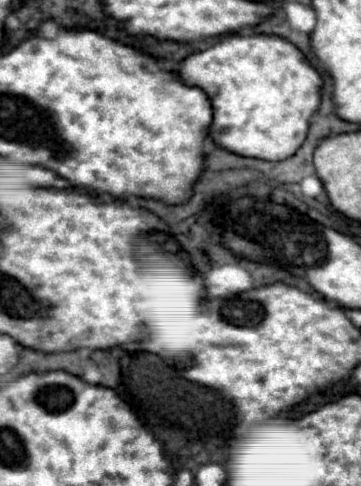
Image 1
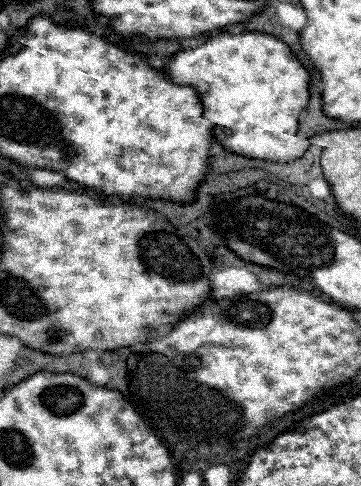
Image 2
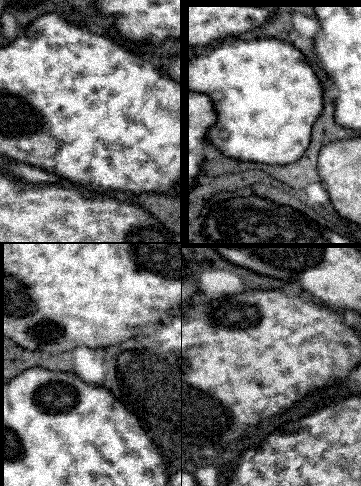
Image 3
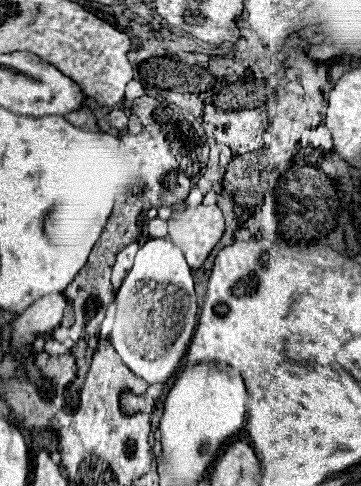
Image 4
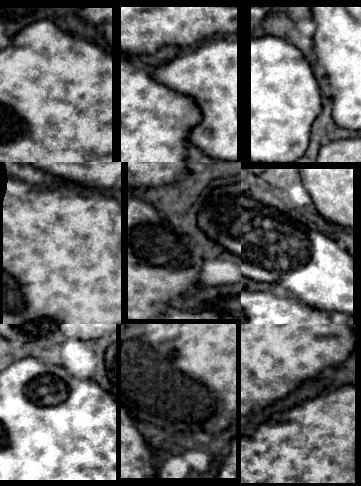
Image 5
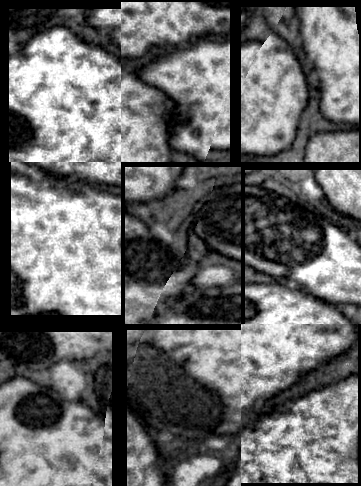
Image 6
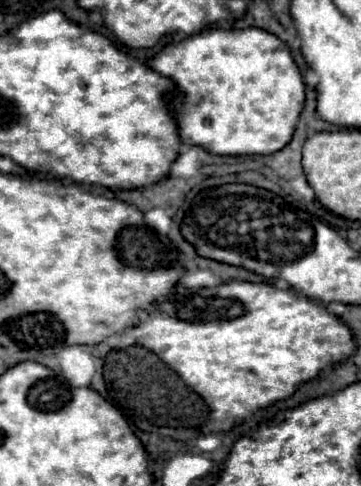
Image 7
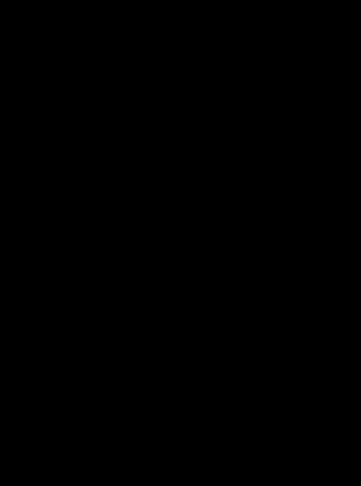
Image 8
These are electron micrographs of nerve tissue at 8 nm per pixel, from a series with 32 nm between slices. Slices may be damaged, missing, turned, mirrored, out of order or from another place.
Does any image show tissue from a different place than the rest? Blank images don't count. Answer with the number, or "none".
4

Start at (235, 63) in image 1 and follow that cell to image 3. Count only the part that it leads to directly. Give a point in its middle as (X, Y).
(268, 99)

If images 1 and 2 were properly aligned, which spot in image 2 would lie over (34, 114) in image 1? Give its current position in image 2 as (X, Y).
(43, 116)

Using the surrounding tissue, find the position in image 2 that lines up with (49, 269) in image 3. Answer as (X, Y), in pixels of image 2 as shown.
(55, 271)

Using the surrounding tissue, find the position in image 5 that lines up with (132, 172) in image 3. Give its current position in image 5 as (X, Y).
(141, 168)

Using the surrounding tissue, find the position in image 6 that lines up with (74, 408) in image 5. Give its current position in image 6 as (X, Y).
(67, 430)

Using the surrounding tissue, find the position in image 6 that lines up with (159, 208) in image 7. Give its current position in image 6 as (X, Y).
(161, 220)

